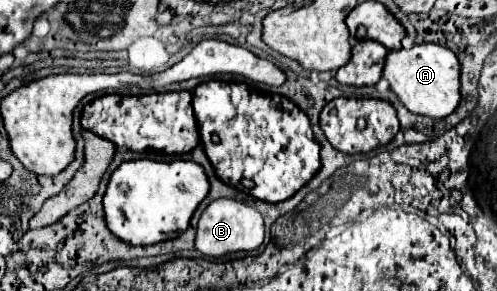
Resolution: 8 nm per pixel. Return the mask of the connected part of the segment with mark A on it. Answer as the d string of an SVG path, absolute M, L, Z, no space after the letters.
M419 43L411 49L389 51L383 65L383 77L389 81L391 91L399 97L399 101L417 115L425 115L431 119L443 119L455 111L461 99L461 83L459 83L461 65L447 47L435 43Z

